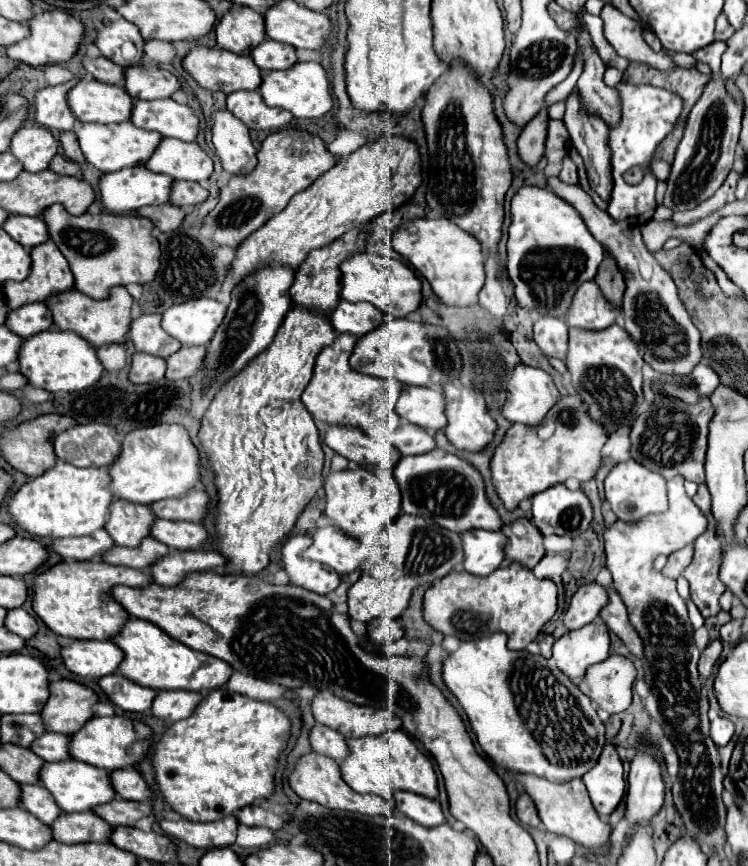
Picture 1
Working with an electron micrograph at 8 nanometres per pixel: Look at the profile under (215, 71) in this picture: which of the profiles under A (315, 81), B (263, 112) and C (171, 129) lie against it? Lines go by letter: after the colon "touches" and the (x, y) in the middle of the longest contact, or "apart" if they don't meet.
A: touches (261, 80)
B: touches (242, 89)
C: apart

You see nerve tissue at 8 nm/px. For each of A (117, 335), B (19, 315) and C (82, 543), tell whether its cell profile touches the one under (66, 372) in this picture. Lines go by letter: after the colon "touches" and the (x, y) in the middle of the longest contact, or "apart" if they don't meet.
A: touches (77, 335)
B: touches (39, 332)
C: apart

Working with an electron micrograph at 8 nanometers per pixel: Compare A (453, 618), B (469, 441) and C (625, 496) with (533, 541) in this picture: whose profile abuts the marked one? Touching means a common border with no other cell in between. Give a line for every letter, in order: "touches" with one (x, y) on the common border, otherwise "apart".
A: touches (523, 564)
B: apart
C: apart

